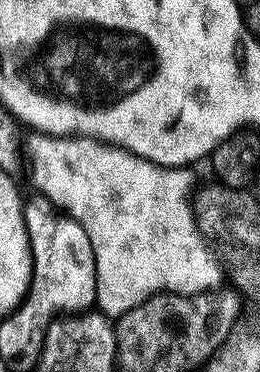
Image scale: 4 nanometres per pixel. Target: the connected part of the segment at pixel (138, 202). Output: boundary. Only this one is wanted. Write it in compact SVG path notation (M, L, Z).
M33 137L27 149L33 153L33 183L40 194L58 211L74 219L85 230L95 253L97 274L96 310L118 317L135 309L153 295L173 287L173 263L205 263L205 255L214 251L210 240L201 234L194 214L195 186L192 170L160 167L142 155L132 155L123 147L114 147L84 137Z

